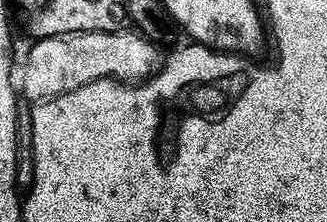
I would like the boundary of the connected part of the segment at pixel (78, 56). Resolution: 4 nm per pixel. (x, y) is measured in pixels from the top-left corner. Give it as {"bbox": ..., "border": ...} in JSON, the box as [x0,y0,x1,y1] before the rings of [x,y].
{"bbox":[18,28,162,104],"border":[[[128,28],[62,32],[49,38],[35,39],[31,44],[33,46],[24,58],[24,75],[21,78],[19,75],[18,86],[23,97],[25,94],[32,104],[74,92],[74,88],[82,88],[82,84],[103,78],[135,84],[151,78],[162,62],[161,47]]]}

